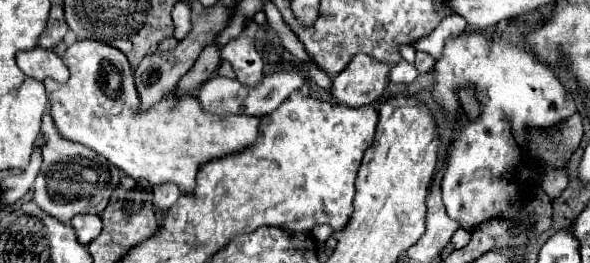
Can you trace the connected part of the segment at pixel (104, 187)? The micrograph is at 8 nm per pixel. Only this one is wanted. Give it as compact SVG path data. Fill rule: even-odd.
M45 113L45 115L43 115L43 125L41 125L41 129L43 129L41 133L43 133L43 135L45 135L47 139L45 139L45 145L43 145L43 165L41 165L41 173L39 173L39 175L37 175L37 179L35 179L35 189L33 189L33 201L35 201L35 203L37 203L37 205L39 205L41 209L43 209L43 211L47 211L49 215L53 215L55 219L59 219L59 221L65 221L65 223L67 223L67 221L69 221L69 219L71 219L71 217L73 217L75 213L89 213L89 211L91 211L91 213L97 213L97 215L99 215L99 213L101 213L101 211L103 211L103 209L107 207L107 203L109 203L109 199L111 199L113 191L115 191L115 189L119 187L119 169L117 169L115 165L111 165L111 163L109 163L109 161L107 161L105 157L101 157L99 153L95 153L95 151L87 149L85 145L79 145L79 143L75 143L75 141L69 141L69 139L61 137L61 135L57 133L57 129L55 129L55 123L53 123L53 117L51 117L51 113ZM57 173L73 173L73 177L55 177ZM55 195L61 195L61 199L57 201L57 197L55 197ZM69 201L73 201L73 207L77 207L79 211L73 211L73 213L71 213L71 211L69 211L69 207L67 207L67 213L65 213L65 211L61 211L61 209L65 209L65 205L71 205ZM69 213L71 213L71 217L69 217Z

